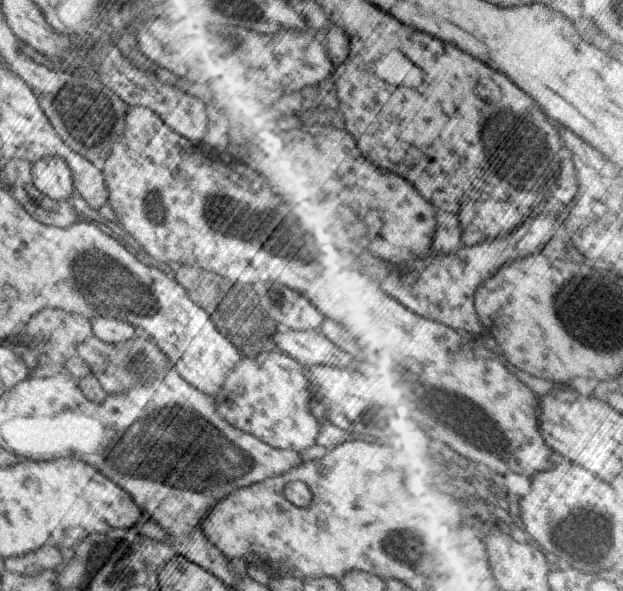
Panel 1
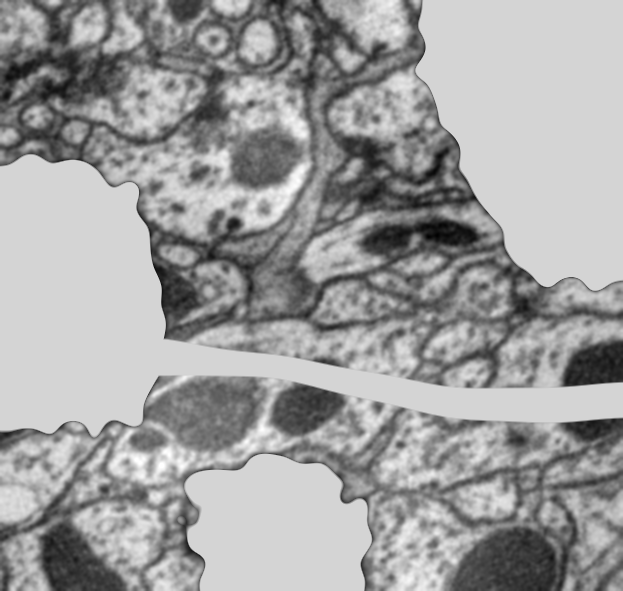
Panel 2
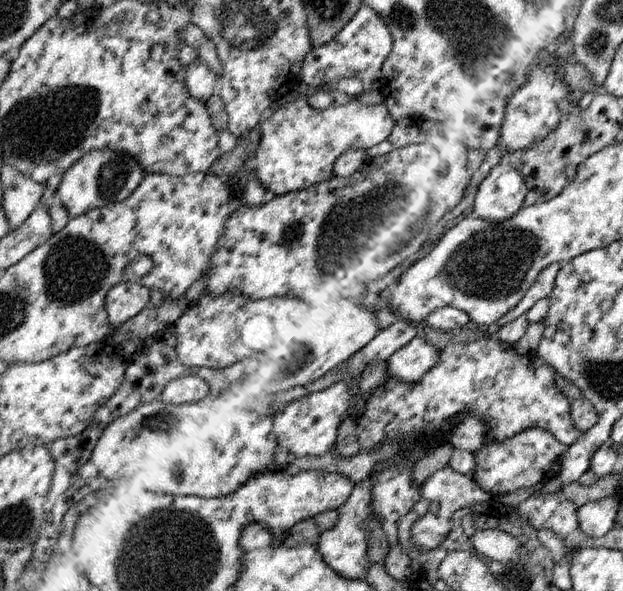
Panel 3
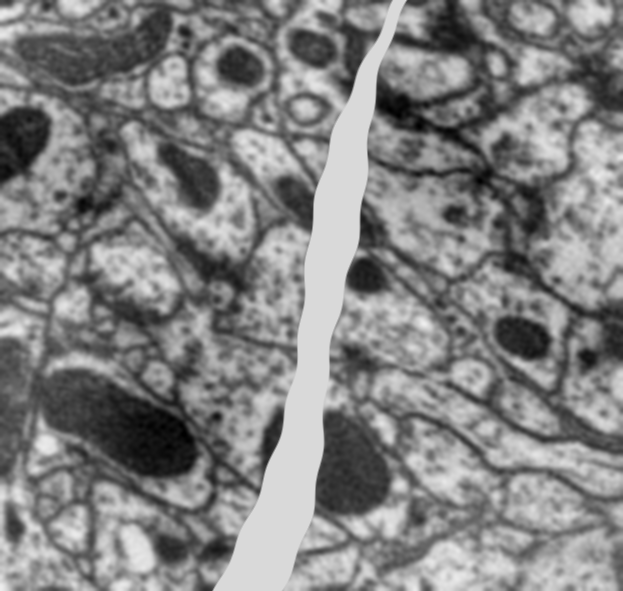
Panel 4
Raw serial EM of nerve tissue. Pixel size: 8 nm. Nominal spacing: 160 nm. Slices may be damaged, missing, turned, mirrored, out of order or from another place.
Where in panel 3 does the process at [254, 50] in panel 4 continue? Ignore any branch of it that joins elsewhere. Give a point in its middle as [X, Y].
[486, 268]

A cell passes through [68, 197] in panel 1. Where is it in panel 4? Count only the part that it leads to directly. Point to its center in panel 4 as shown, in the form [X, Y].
[169, 83]

